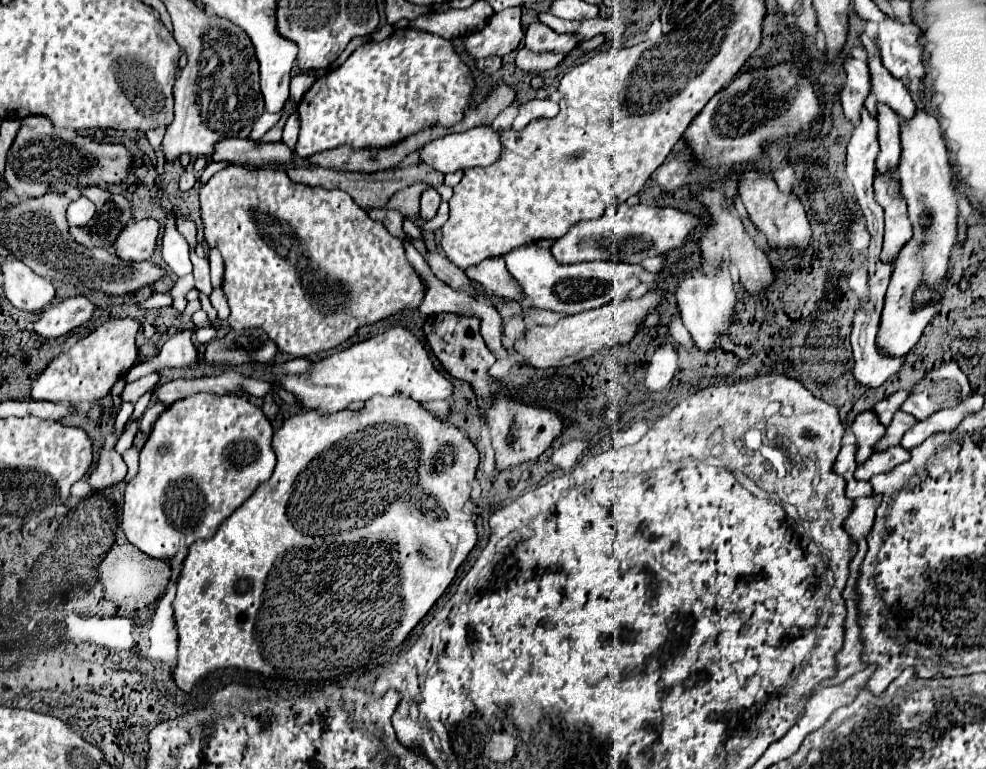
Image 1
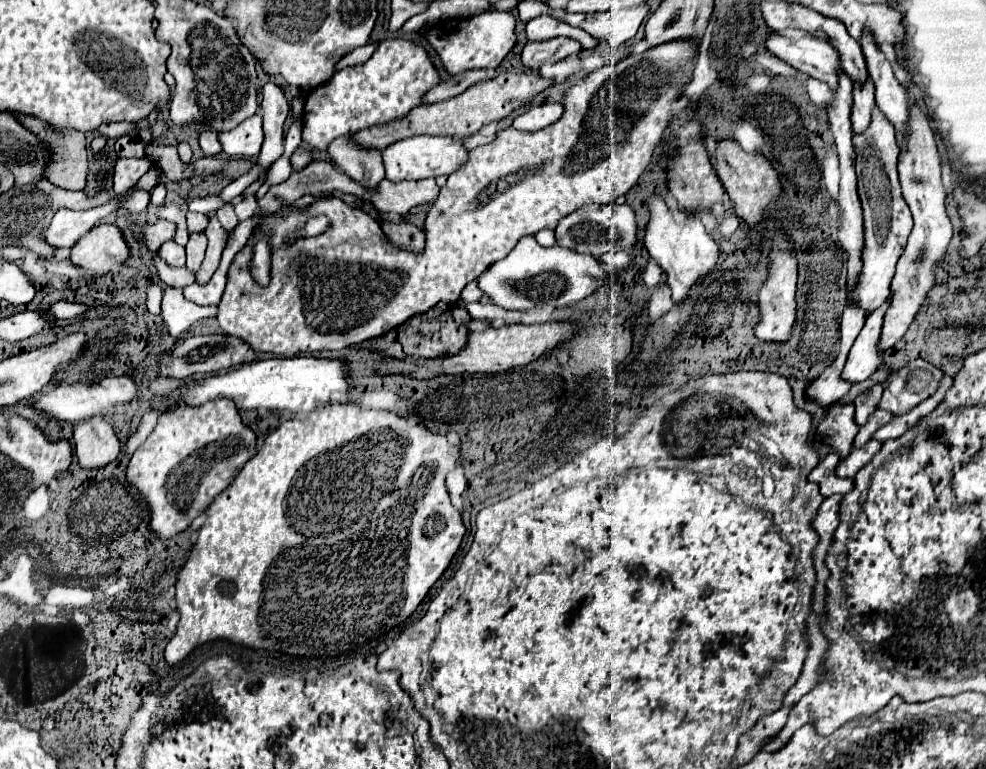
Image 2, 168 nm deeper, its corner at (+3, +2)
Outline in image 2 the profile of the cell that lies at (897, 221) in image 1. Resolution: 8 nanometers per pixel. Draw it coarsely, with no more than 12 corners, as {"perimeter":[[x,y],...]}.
{"perimeter":[[877,110],[853,136],[865,210],[865,270],[853,290],[873,312],[889,298],[911,210],[893,124]]}

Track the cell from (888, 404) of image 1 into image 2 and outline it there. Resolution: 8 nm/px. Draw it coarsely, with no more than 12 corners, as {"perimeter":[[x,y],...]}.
{"perimeter":[[877,384],[855,398],[855,420],[867,424],[883,396]]}

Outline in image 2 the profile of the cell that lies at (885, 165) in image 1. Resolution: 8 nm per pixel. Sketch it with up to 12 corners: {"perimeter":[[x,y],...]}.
{"perimeter":[[865,82],[853,94],[853,130],[863,134],[875,108],[875,86]]}

